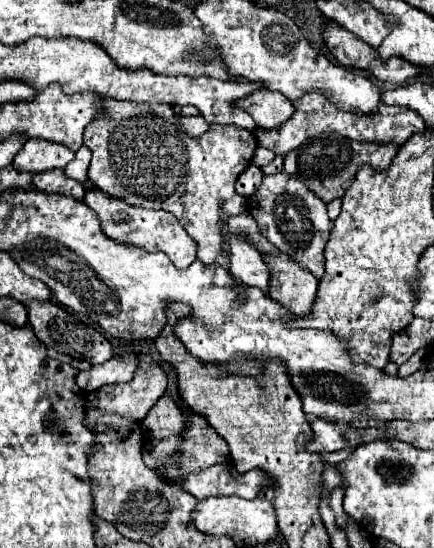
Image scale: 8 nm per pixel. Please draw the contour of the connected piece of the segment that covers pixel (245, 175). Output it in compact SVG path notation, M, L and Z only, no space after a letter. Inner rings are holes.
M250 164L250 166L248 166L248 168L238 176L238 180L235 184L236 192L244 198L252 196L252 194L258 190L258 186L260 186L262 176L264 176L262 170L260 170L258 166Z

